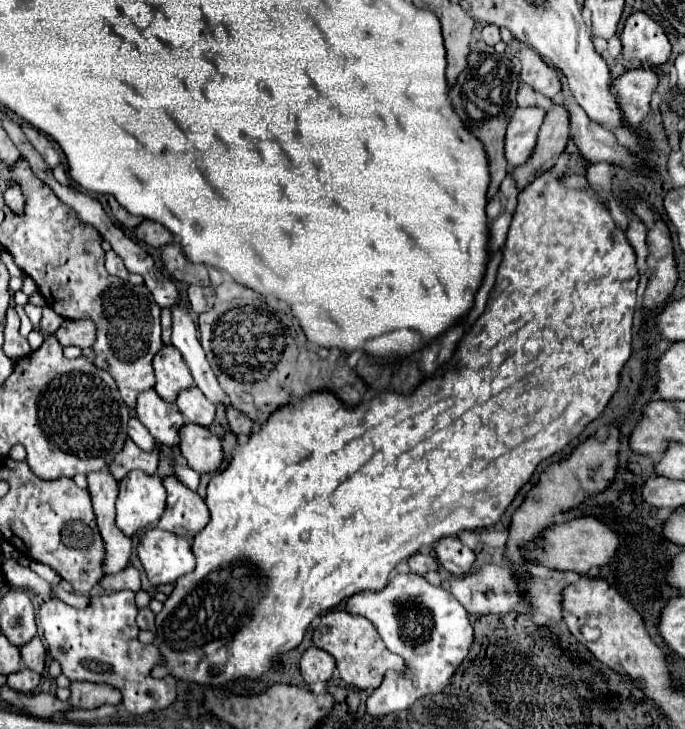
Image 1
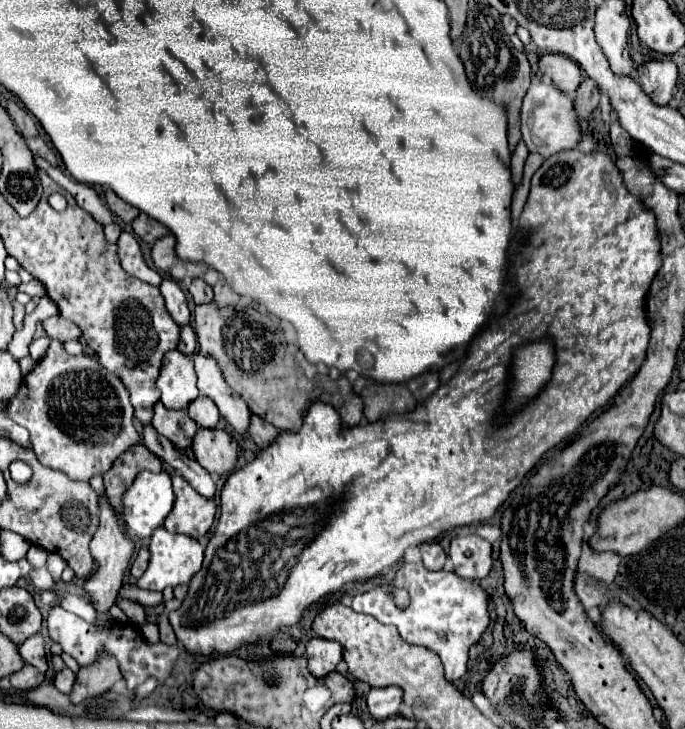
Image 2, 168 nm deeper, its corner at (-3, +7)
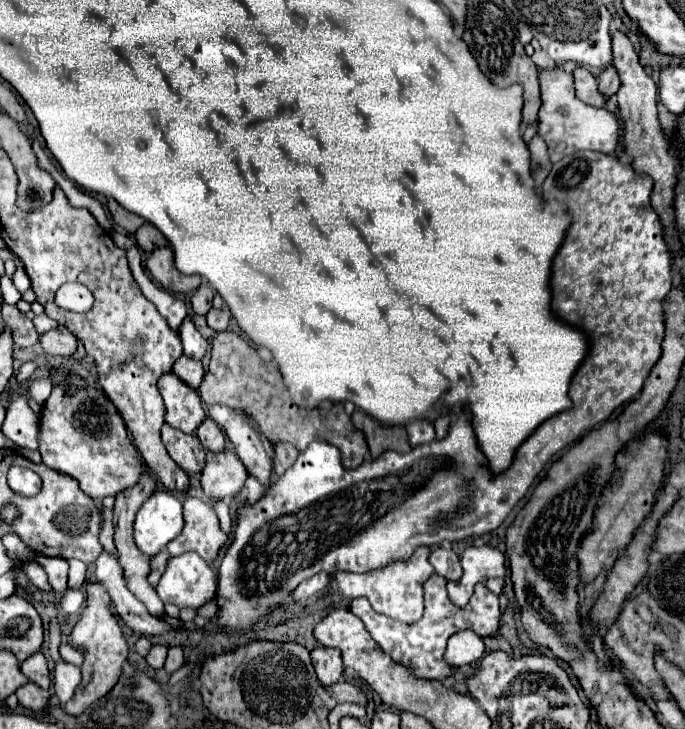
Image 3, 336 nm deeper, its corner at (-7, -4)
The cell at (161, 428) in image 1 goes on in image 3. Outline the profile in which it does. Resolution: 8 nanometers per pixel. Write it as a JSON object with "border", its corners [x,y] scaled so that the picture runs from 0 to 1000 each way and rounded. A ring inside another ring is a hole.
{"border":[[[245,582],[236,584],[236,606],[251,626],[251,631],[269,645],[269,647],[295,647],[298,642],[298,612],[292,609],[289,598],[269,595]]]}

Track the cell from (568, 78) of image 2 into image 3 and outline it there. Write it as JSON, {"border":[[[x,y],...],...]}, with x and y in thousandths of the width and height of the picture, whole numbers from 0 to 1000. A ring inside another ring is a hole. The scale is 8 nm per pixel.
{"border":[[[844,91],[844,93],[835,96],[835,104],[838,104],[838,118],[841,118],[841,134],[844,137],[850,137],[853,143],[864,143],[870,148],[882,145],[882,134],[873,129],[870,107],[858,93]]]}

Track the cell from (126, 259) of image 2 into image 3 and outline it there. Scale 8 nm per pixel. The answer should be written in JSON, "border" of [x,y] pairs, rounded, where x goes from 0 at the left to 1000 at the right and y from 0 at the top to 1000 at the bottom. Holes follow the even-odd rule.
{"border":[[[164,318],[164,329],[187,348],[187,359],[190,359],[190,370],[193,370],[193,379],[199,384],[199,390],[204,392],[207,403],[231,422],[231,428],[245,439],[245,444],[260,453],[269,433],[274,431],[272,428],[272,420],[269,414],[260,409],[260,406],[251,406],[245,398],[239,395],[231,395],[219,379],[210,373],[207,368],[207,351],[196,335],[196,329],[184,321],[175,321],[175,318]]]}

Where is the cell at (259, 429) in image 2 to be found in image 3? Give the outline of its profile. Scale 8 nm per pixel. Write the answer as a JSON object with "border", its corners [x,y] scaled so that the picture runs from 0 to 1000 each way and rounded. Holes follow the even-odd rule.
{"border":[[[423,606],[400,609],[400,647],[409,653],[420,639],[426,639],[435,628],[435,617]]]}

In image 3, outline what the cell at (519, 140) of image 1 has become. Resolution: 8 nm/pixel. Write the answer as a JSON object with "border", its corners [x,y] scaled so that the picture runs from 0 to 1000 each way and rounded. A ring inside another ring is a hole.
{"border":[[[800,96],[788,102],[788,123],[791,123],[791,148],[785,162],[785,187],[797,195],[800,211],[806,222],[820,219],[847,206],[864,209],[893,209],[902,198],[905,170],[893,154],[882,148],[867,148],[847,140],[838,132],[838,110],[832,99],[823,96]]]}

